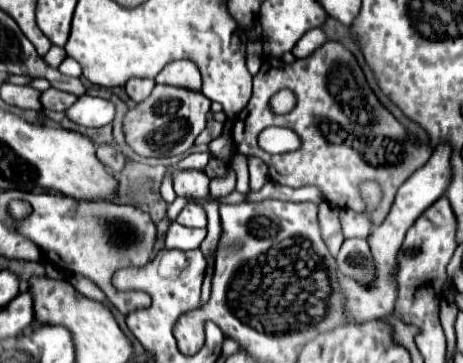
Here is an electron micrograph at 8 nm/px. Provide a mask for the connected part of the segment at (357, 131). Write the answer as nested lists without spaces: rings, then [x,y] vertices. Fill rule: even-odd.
[[[325,42],[315,54],[285,64],[277,58],[265,58],[261,70],[253,76],[253,96],[249,110],[241,110],[233,122],[233,140],[239,152],[257,156],[269,166],[269,178],[281,186],[301,188],[319,186],[325,198],[339,208],[351,208],[355,212],[365,210],[365,202],[359,196],[359,184],[375,180],[381,186],[381,202],[371,212],[373,226],[379,226],[395,200],[397,188],[431,156],[429,146],[415,144],[415,138],[379,104],[371,92],[355,56],[339,42]],[[289,88],[297,94],[297,106],[293,112],[277,116],[269,110],[269,98],[279,90]],[[267,126],[285,126],[295,130],[303,144],[297,152],[271,156],[257,146],[257,136]]]

